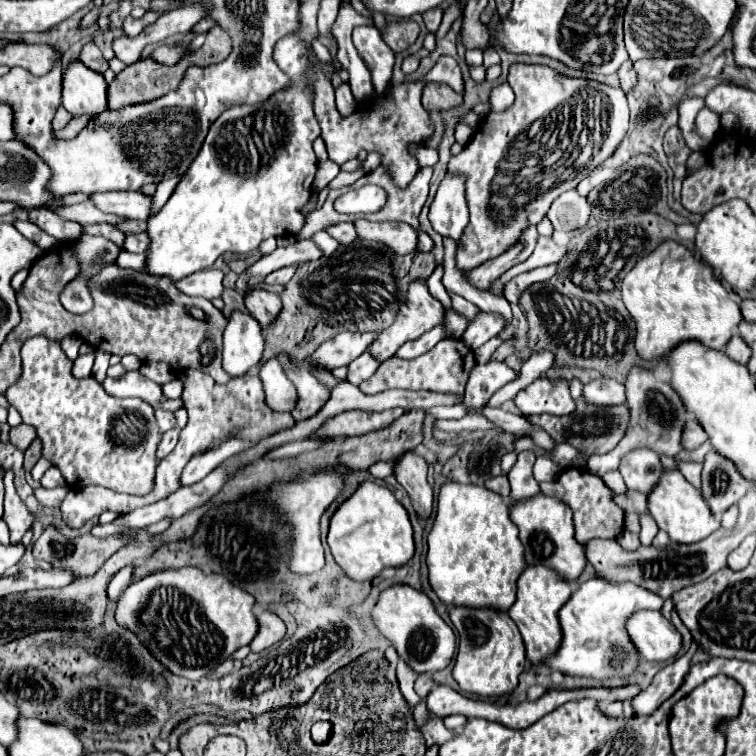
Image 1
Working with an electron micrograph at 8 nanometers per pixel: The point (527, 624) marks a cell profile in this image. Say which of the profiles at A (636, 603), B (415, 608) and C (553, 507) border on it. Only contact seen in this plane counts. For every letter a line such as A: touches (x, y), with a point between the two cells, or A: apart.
A: touches (560, 625)
B: apart
C: touches (554, 570)

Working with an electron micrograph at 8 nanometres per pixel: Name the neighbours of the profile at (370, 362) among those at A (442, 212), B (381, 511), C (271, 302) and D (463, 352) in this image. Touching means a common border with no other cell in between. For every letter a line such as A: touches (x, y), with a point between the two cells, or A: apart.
A: apart
B: apart
C: apart
D: touches (371, 376)

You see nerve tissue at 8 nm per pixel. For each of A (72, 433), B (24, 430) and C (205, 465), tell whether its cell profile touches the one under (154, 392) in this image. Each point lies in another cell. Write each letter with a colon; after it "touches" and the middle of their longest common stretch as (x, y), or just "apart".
A: touches (126, 397)
B: apart
C: apart

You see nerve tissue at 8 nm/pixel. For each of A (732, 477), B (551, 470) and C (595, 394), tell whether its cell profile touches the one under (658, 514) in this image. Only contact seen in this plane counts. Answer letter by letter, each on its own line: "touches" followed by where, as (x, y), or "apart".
A: touches (707, 504)
B: apart
C: apart

